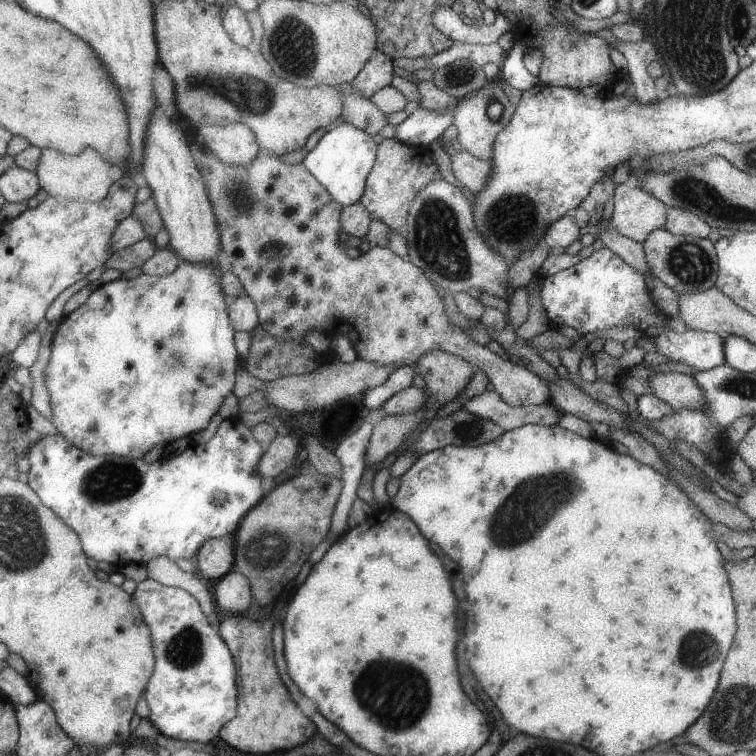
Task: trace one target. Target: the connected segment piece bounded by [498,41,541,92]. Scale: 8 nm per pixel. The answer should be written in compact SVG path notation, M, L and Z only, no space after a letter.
M513 42L513 47L509 50L506 60L501 64L499 78L502 78L506 84L510 84L516 90L528 90L536 84L540 84L541 80L538 76L534 76L528 71L524 65L524 55L527 49L524 42Z

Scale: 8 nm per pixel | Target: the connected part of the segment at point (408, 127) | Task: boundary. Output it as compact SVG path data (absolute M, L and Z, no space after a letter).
M419 106L404 122L399 124L394 138L402 143L422 148L438 140L452 121L454 121L453 106L436 112Z

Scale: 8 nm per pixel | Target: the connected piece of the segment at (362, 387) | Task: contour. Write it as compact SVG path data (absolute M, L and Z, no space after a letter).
M361 358L344 364L334 360L332 363L324 364L320 369L308 375L291 375L279 377L272 381L262 381L252 377L246 370L236 373L235 394L238 399L249 396L251 393L261 393L266 403L272 407L277 407L290 412L304 412L322 408L326 404L336 402L338 398L352 396L352 394L362 394L366 390L371 390L376 386L382 385L390 374L397 370L396 365L378 365L374 362L364 361Z

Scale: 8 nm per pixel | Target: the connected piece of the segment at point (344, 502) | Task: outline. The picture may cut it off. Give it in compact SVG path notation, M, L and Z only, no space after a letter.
M368 420L364 421L356 432L343 436L335 450L335 456L342 464L344 498L340 498L340 506L336 506L336 522L332 522L332 534L328 534L333 542L348 529L349 511L358 498L358 488L366 468L364 454L373 429Z

